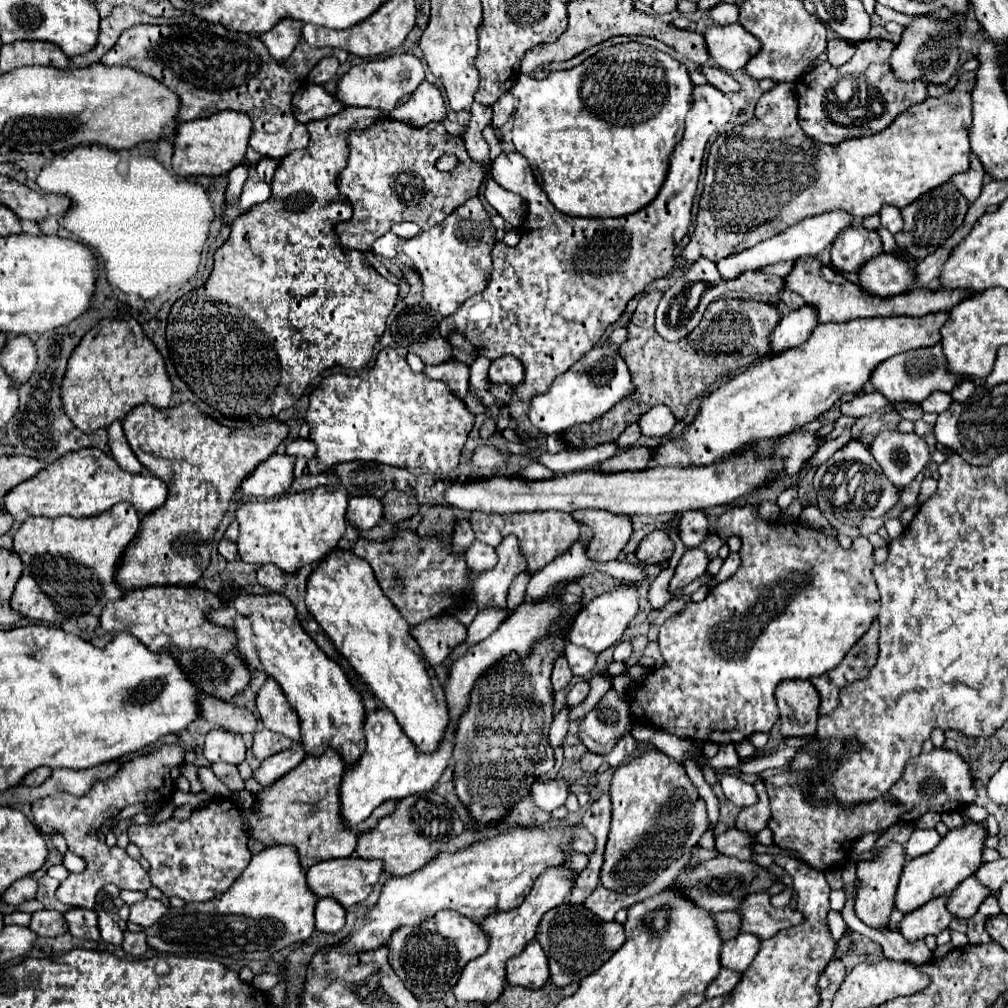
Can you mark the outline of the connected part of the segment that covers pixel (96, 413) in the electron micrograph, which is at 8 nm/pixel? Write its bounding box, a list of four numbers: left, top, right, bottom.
[61,316,173,434]

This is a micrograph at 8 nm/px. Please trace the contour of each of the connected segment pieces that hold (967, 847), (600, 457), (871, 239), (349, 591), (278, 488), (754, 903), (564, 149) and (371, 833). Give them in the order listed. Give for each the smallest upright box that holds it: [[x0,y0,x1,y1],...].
[[895,820,989,914],[535,444,619,474],[831,224,881,272],[305,548,451,754],[239,452,295,498],[739,892,803,940],[511,42,693,218],[355,792,465,876]]

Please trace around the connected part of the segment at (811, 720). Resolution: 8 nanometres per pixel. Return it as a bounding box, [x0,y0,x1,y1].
[775,680,819,736]

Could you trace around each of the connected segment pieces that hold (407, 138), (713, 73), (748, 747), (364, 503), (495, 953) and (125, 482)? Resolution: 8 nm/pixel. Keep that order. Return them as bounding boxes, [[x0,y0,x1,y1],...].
[[337,116,483,250],[701,66,741,92],[735,740,757,760],[347,498,383,530],[453,862,579,1004],[5,448,167,522]]

